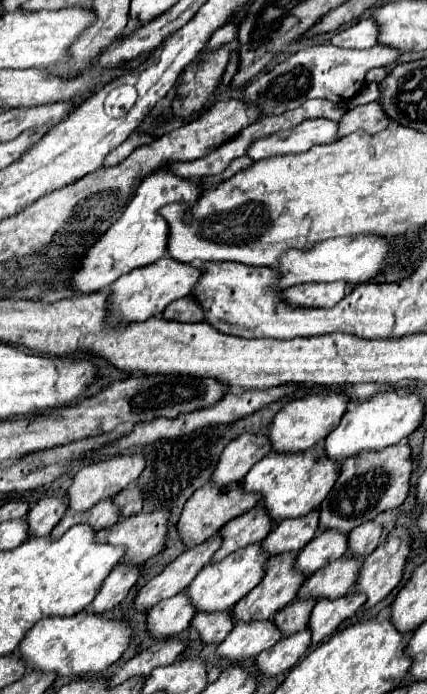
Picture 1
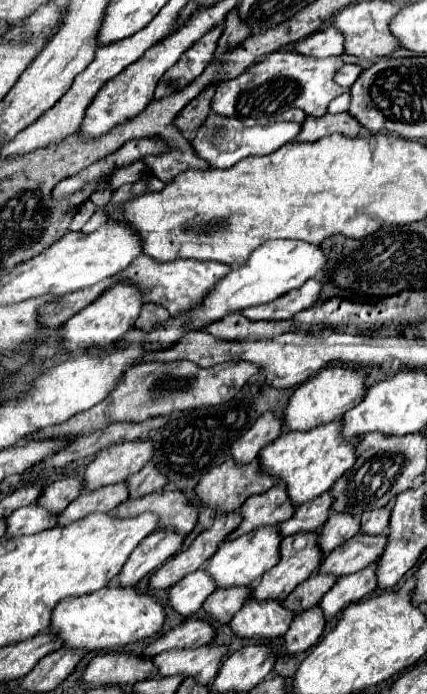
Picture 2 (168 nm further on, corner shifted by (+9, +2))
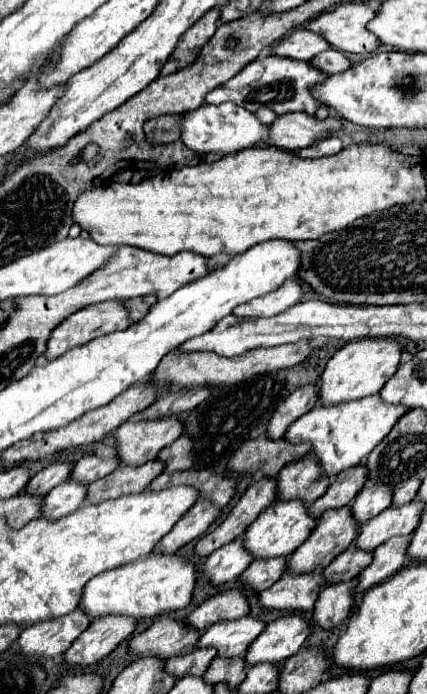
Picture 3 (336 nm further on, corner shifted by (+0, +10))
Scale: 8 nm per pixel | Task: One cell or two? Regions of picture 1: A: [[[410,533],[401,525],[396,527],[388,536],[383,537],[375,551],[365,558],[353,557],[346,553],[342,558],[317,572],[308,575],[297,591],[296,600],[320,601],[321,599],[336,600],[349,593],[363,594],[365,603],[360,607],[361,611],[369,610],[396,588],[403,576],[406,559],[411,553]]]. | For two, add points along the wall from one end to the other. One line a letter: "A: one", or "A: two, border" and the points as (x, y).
A: two, border (364, 558), (360, 563), (350, 592)

